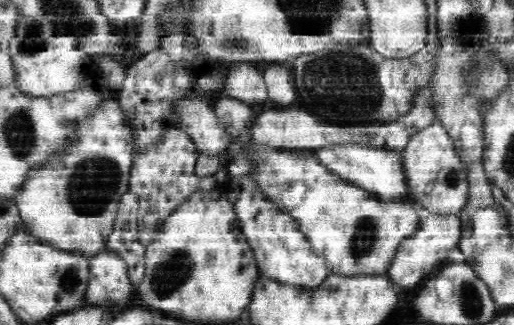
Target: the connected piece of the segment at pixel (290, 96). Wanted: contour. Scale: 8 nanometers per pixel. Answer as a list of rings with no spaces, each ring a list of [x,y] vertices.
[[[270,66],[264,71],[268,90],[268,105],[289,106],[295,100],[295,88],[291,72],[283,66]]]

